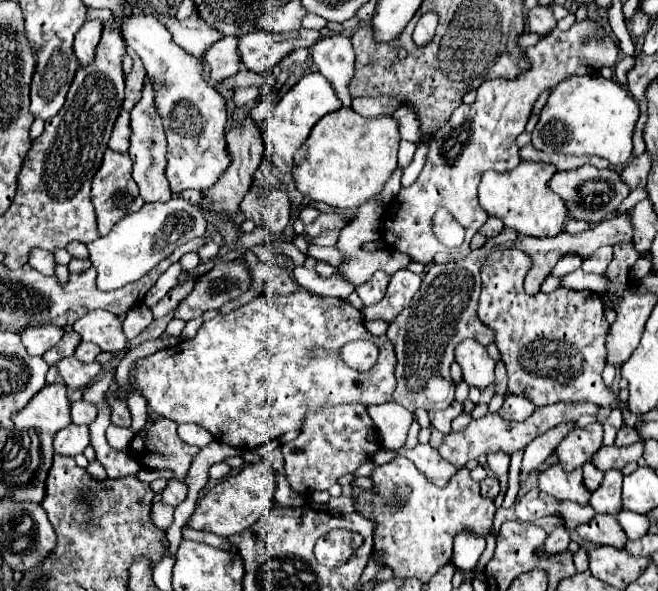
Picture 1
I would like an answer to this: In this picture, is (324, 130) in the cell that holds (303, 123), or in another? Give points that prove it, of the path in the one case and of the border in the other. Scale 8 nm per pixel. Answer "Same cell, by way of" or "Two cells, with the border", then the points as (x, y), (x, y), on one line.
Two cells, with the border (290, 174), (294, 167), (294, 154), (308, 139), (314, 126), (324, 116), (330, 115), (330, 112), (336, 112), (336, 110), (340, 110), (343, 107)

